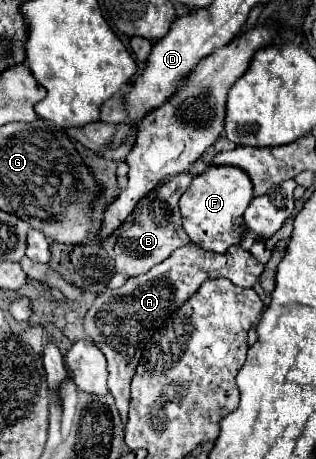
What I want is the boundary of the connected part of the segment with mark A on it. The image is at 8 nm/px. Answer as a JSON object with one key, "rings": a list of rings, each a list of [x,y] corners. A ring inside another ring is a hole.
{"rings":[[[190,243],[184,249],[176,249],[176,253],[172,253],[164,263],[152,267],[148,273],[140,277],[130,277],[120,289],[108,289],[94,299],[94,305],[86,313],[84,329],[86,335],[96,341],[98,349],[108,359],[108,389],[116,399],[116,407],[124,423],[128,421],[130,381],[144,351],[144,339],[150,335],[150,331],[156,329],[158,323],[164,323],[164,319],[172,311],[176,311],[192,293],[196,293],[196,287],[200,287],[204,281],[228,277],[238,287],[248,289],[260,279],[262,271],[264,265],[240,245],[234,245],[232,249],[228,249],[228,253],[218,255],[214,251],[204,251],[198,245]],[[126,347],[140,347],[142,351],[126,351]]]}

